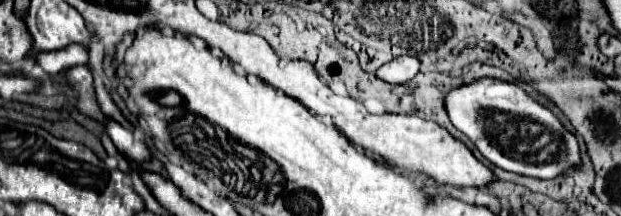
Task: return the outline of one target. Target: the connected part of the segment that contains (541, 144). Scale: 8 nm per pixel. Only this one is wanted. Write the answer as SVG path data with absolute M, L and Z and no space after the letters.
M481 78L449 92L445 106L453 126L463 132L493 166L539 180L553 180L581 166L577 138L549 108L511 82Z

